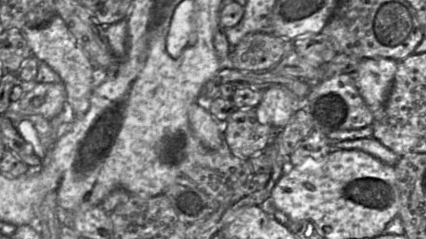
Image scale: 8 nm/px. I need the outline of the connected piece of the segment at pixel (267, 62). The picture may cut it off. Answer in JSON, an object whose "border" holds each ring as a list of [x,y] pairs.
{"border":[[[267,33],[246,35],[231,51],[231,68],[239,71],[267,72],[294,48],[293,40]]]}

